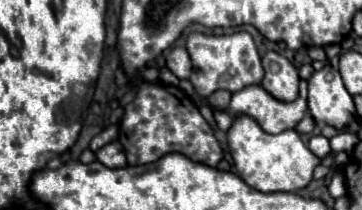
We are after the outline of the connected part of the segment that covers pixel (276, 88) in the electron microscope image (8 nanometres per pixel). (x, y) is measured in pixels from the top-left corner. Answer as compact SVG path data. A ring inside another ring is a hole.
M268 51L262 57L262 65L264 65L264 79L262 79L262 87L278 101L294 101L298 97L298 71L296 67L282 57L280 53Z

